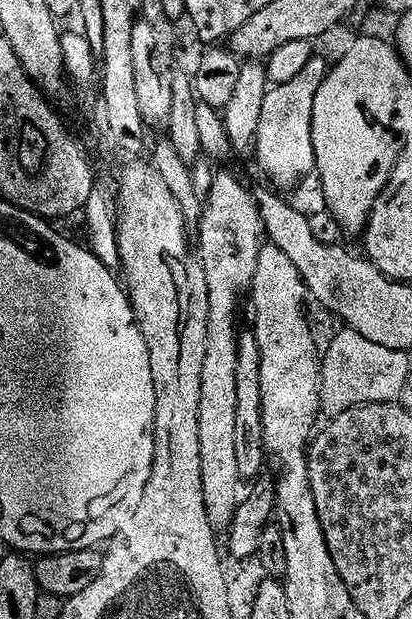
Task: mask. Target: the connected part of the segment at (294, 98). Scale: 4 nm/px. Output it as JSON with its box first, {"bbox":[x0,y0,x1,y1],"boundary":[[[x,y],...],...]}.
{"bbox":[254,56,329,190],"boundary":[[[318,56],[313,57],[293,81],[271,87],[266,98],[263,99],[254,157],[256,156],[261,170],[277,185],[274,185],[277,189],[292,190],[303,177],[315,171],[314,101],[329,71],[328,62],[325,63]]]}

